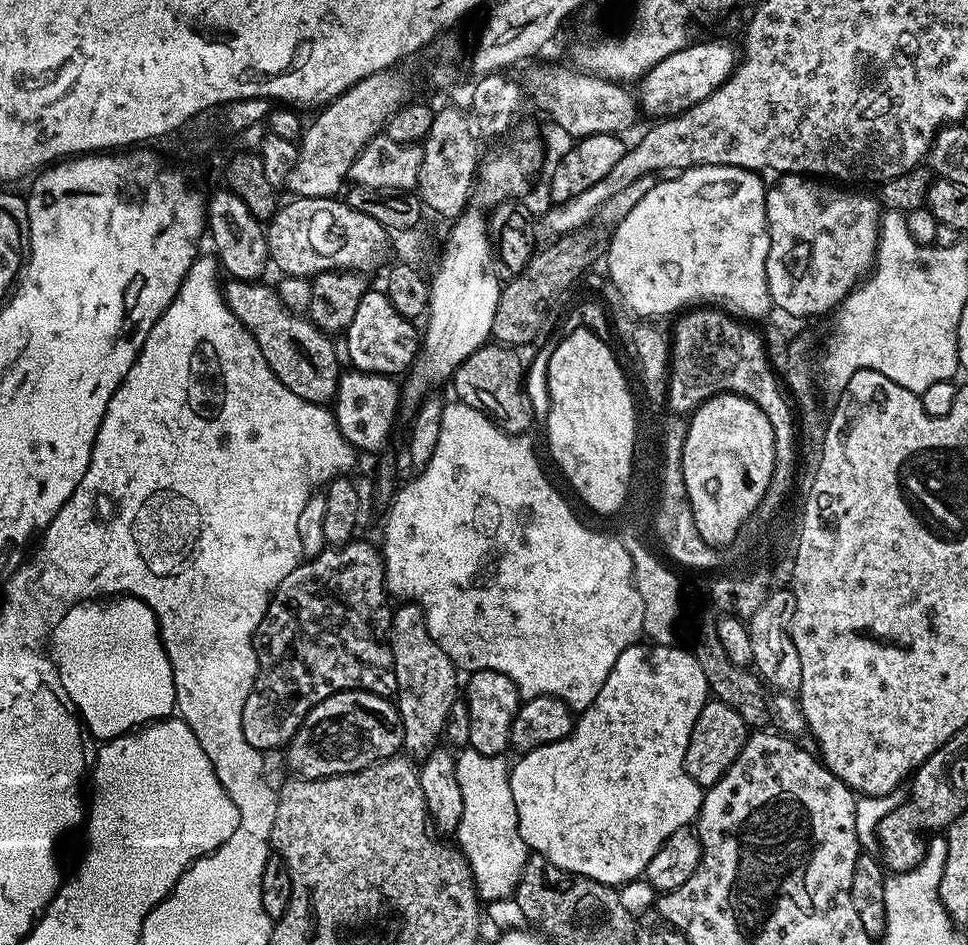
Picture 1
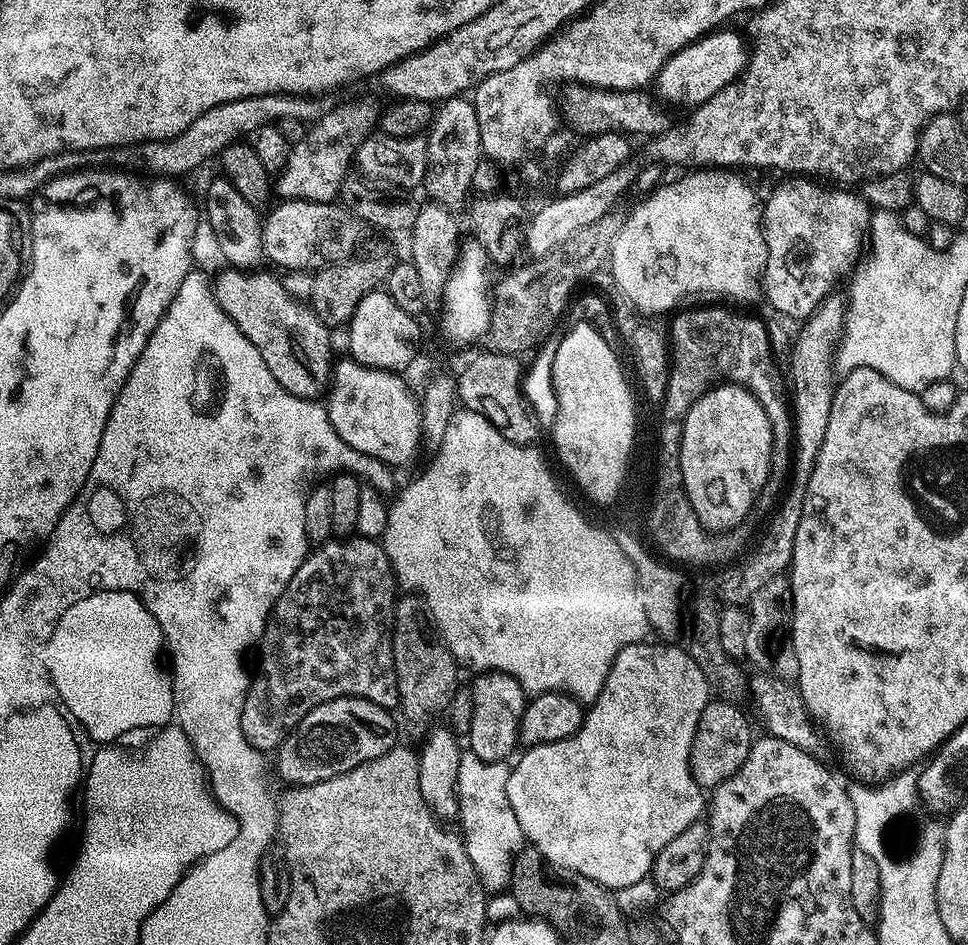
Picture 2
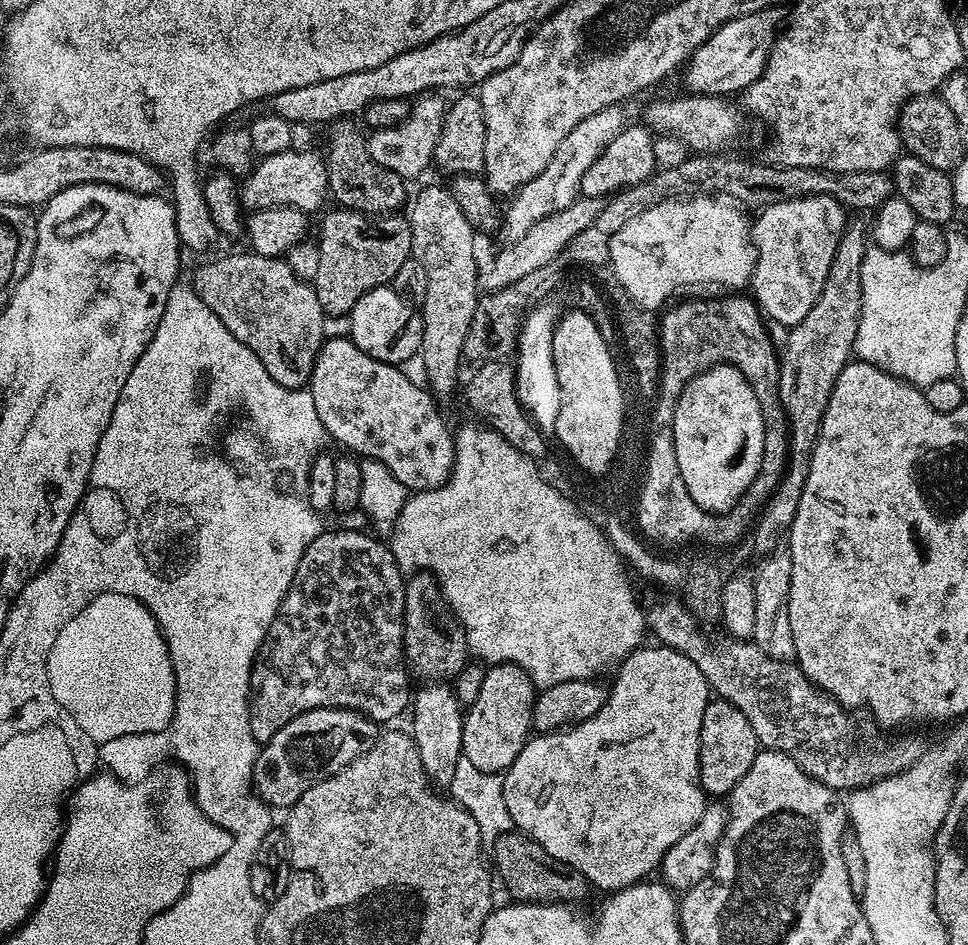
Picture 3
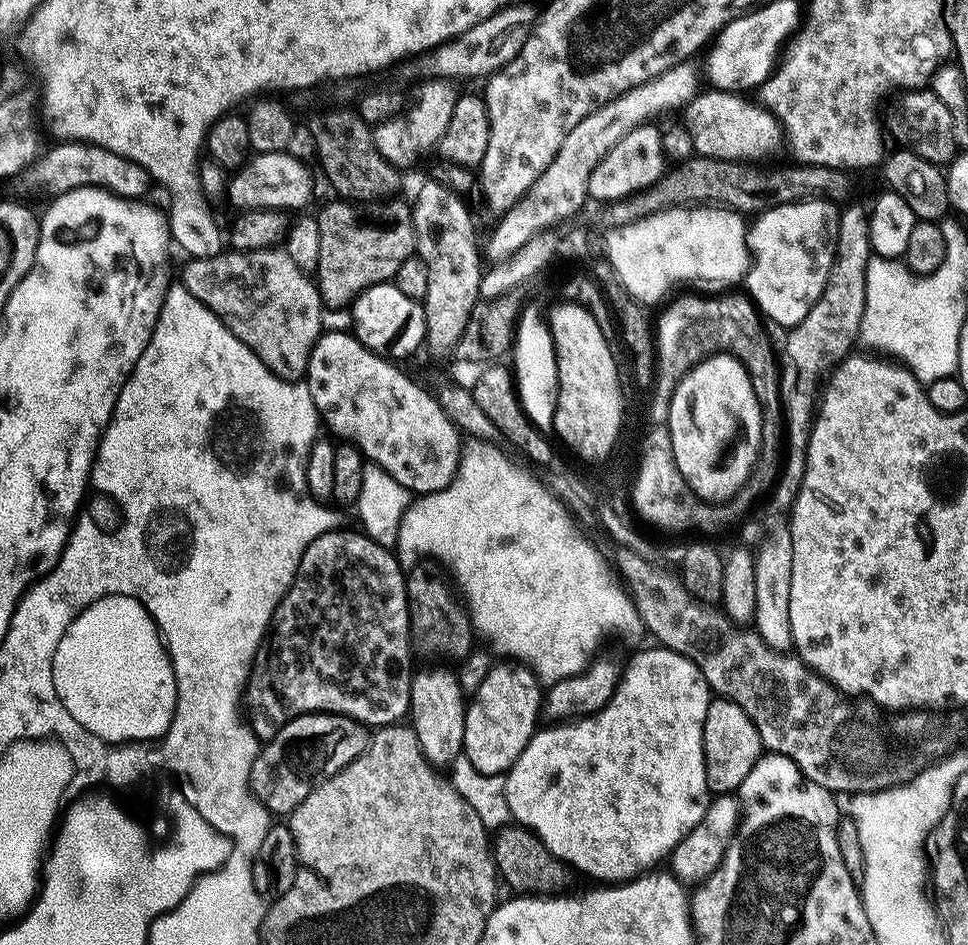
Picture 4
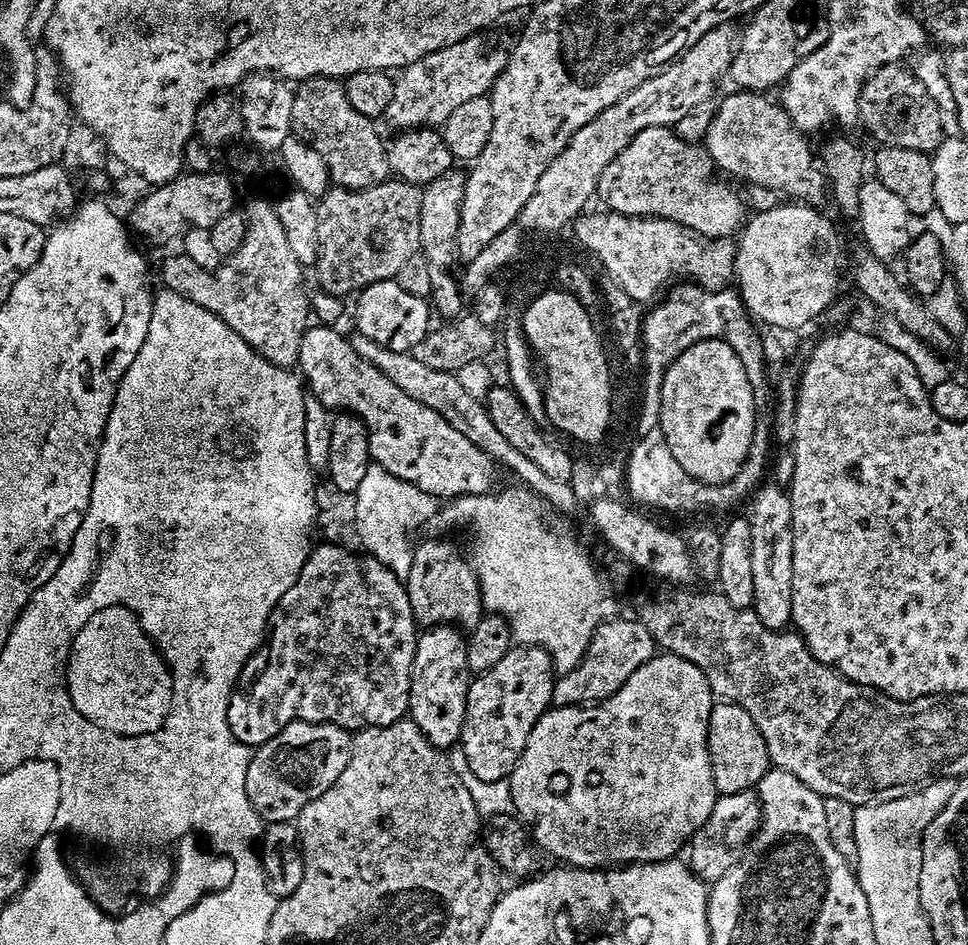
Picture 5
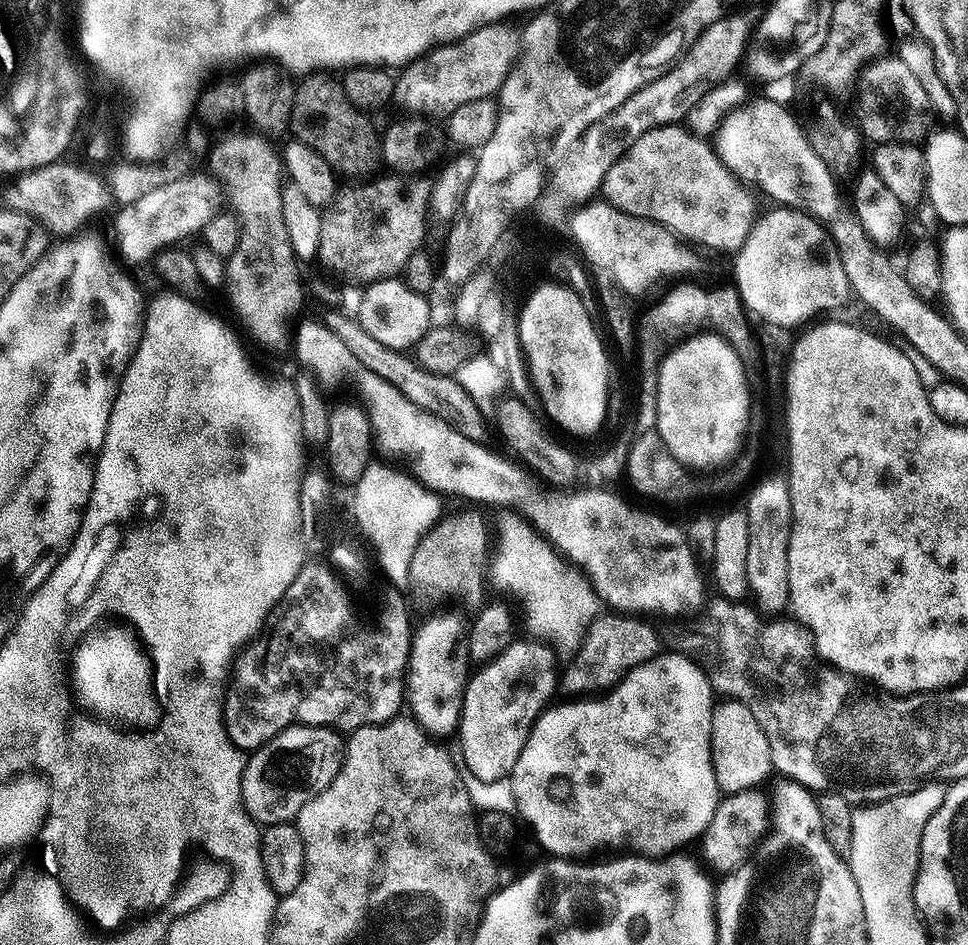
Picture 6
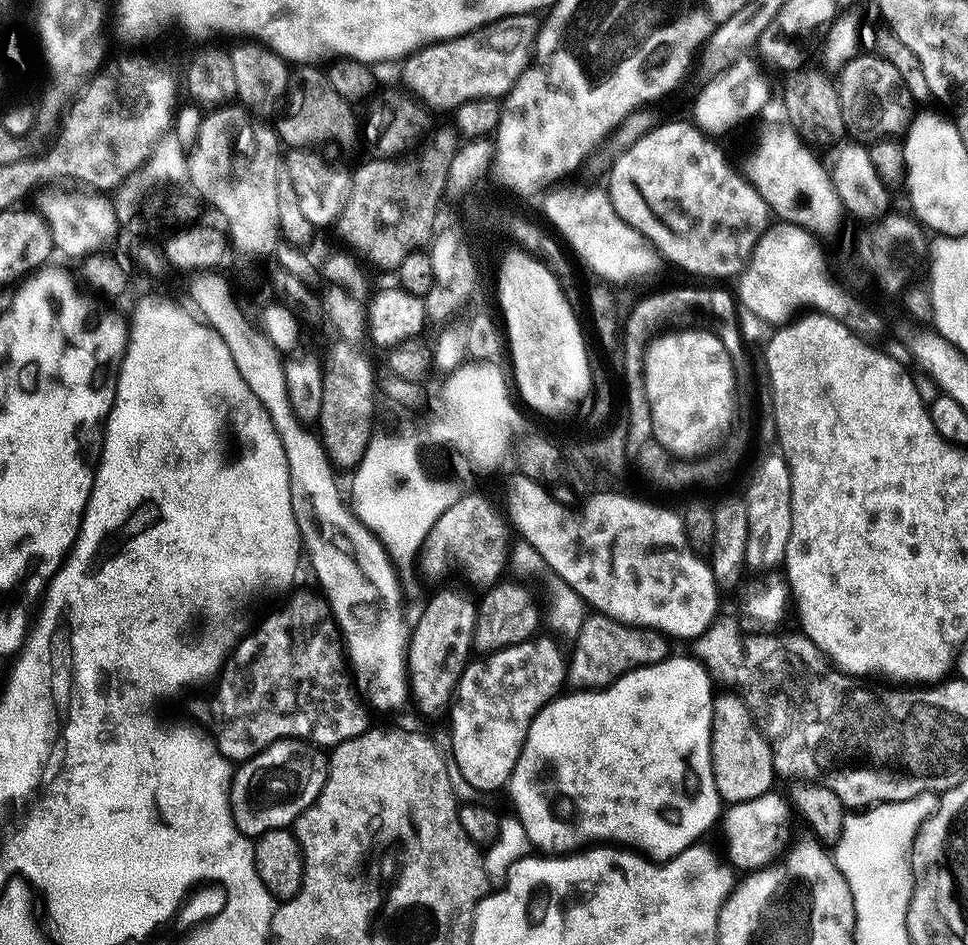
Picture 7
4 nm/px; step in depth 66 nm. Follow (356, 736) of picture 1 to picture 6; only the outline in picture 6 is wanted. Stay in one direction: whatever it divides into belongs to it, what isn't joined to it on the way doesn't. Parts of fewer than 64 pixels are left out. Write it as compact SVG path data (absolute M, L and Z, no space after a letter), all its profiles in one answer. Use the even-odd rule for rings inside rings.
M293 726L255 749L247 757L252 768L244 766L248 776L243 773L240 783L240 802L249 818L253 820L260 816L256 823L260 826L283 824L280 816L288 817L290 822L295 821L302 806L314 798L312 792L322 794L340 768L342 740L339 738L335 731L323 726Z

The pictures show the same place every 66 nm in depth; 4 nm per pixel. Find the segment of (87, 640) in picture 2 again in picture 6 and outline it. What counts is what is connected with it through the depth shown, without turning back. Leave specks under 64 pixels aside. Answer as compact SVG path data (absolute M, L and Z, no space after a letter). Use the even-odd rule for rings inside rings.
M122 622L98 624L94 626L92 640L84 644L80 668L74 673L74 692L85 709L94 708L106 715L138 722L142 727L155 726L162 718L162 704L154 692L152 674L155 668L152 657L131 625Z

